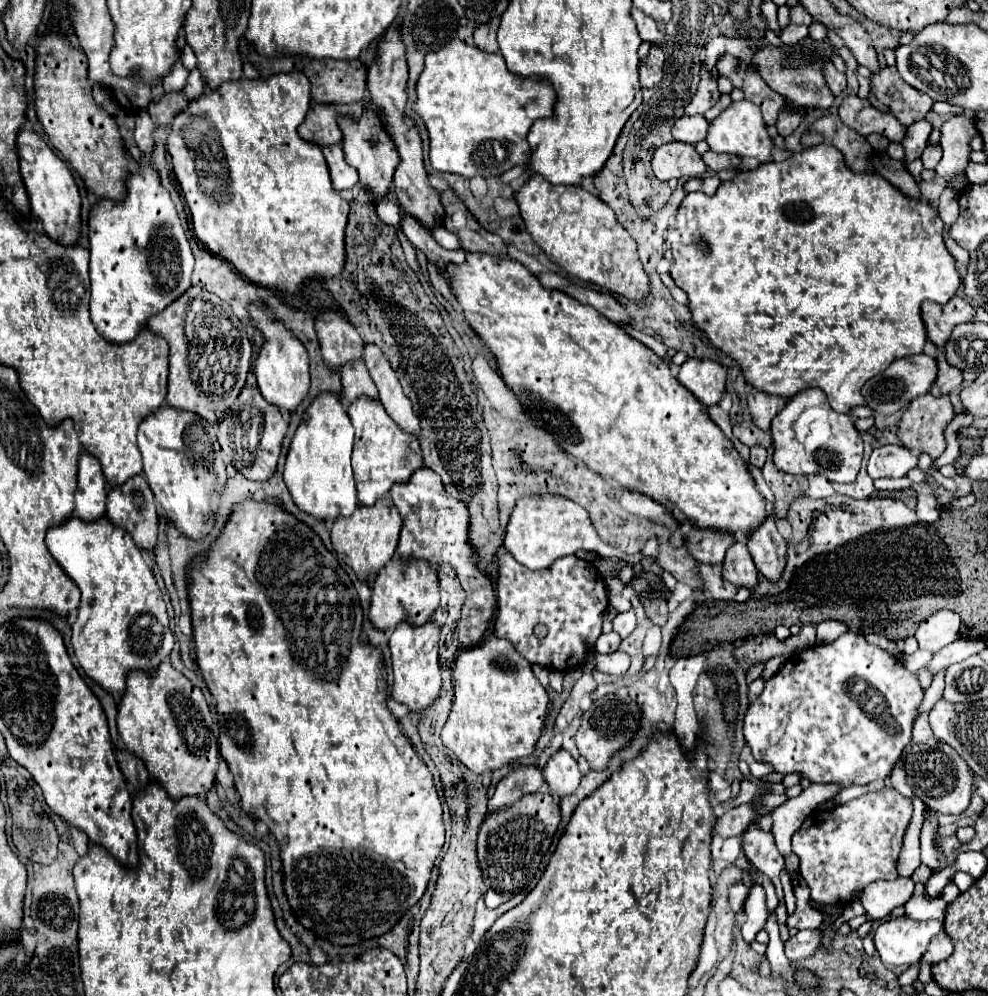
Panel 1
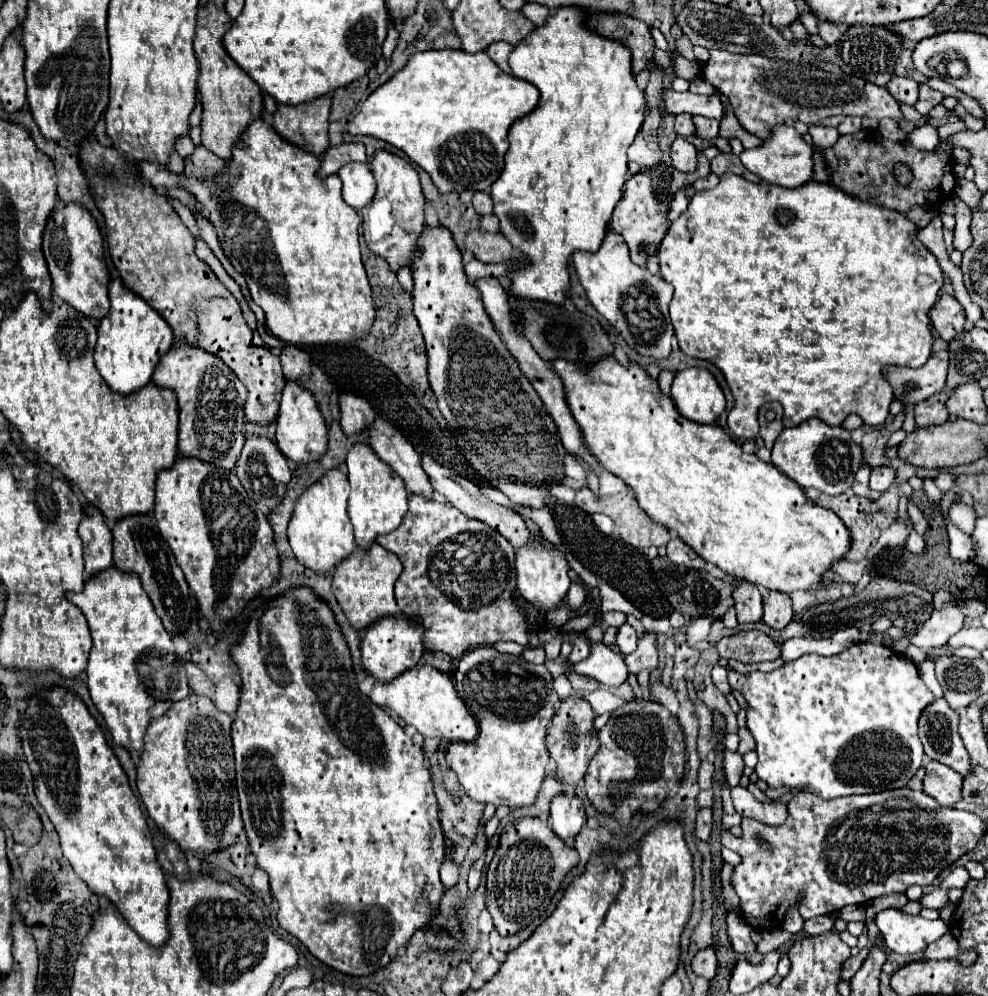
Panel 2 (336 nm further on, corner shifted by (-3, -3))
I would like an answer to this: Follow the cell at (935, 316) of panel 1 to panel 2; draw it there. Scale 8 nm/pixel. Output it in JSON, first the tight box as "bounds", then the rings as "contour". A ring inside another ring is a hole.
{"bounds":[929,294,965,342],"contour":[[[941,294],[935,306],[929,310],[929,320],[933,330],[945,340],[951,342],[965,330],[965,310],[963,306],[949,294]]]}

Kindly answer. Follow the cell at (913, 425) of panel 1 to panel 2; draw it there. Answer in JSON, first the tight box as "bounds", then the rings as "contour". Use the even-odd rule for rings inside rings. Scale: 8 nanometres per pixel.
{"bounds":[915,392,949,428],"contour":[[[941,392],[925,402],[919,402],[915,406],[915,424],[923,428],[923,426],[935,426],[935,424],[947,422],[949,412],[945,408],[945,400],[947,400],[947,394]]]}

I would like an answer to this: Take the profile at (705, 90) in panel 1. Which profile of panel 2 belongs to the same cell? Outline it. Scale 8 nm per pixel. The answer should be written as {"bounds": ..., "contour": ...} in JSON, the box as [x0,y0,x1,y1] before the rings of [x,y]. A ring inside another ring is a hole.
{"bounds":[693,116,719,138],"contour":[[[693,116],[693,122],[697,126],[697,134],[699,138],[717,138],[719,136],[719,122],[715,120],[709,120],[709,118],[703,118],[703,116]]]}

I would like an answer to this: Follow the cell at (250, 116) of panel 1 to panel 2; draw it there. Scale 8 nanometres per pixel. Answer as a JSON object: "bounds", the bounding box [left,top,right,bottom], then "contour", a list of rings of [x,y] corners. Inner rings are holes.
{"bounds":[139,118,375,344],"contour":[[[257,118],[241,134],[239,144],[231,148],[231,160],[211,178],[191,178],[185,172],[177,174],[167,166],[139,162],[141,176],[155,188],[187,190],[203,208],[201,214],[215,226],[219,244],[233,268],[247,280],[249,292],[257,306],[263,308],[269,330],[287,344],[337,344],[349,342],[353,336],[363,338],[375,320],[371,286],[361,262],[359,224],[361,216],[341,198],[341,182],[337,174],[319,178],[319,158],[307,154],[303,146],[291,146],[275,134],[275,128]]]}

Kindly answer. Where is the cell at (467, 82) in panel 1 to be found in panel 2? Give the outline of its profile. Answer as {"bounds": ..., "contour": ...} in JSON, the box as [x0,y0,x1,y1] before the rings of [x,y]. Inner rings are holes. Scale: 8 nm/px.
{"bounds":[349,48,541,194],"contour":[[[451,48],[451,50],[427,50],[427,52],[419,52],[419,54],[411,56],[409,62],[407,62],[407,66],[405,66],[403,70],[399,70],[391,80],[387,80],[385,84],[381,84],[381,86],[363,102],[361,112],[359,112],[359,114],[353,118],[353,122],[349,124],[349,132],[351,132],[351,134],[359,134],[359,136],[367,134],[367,136],[381,138],[381,140],[393,144],[395,148],[403,150],[413,162],[417,162],[417,164],[431,176],[433,184],[435,184],[437,190],[443,192],[443,194],[445,194],[445,192],[459,192],[459,194],[461,194],[461,192],[465,192],[465,190],[483,190],[483,192],[487,192],[487,190],[491,188],[491,184],[499,178],[501,170],[503,170],[503,156],[505,156],[505,152],[507,152],[507,148],[509,148],[509,140],[507,140],[509,128],[513,126],[515,120],[523,118],[525,114],[531,114],[533,108],[537,108],[539,96],[541,96],[541,94],[539,94],[539,90],[537,90],[533,84],[529,84],[529,82],[525,82],[525,80],[521,80],[521,78],[515,78],[513,74],[501,72],[499,66],[495,66],[495,62],[491,62],[491,58],[489,58],[485,52],[467,54],[467,52],[463,52],[463,50],[453,50],[453,48]]]}

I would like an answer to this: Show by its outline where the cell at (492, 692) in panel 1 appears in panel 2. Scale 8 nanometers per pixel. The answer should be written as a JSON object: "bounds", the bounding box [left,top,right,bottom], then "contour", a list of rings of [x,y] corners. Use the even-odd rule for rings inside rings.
{"bounds":[445,646,559,808],"contour":[[[485,646],[465,652],[461,656],[455,668],[455,688],[459,698],[477,716],[477,726],[479,726],[477,738],[473,742],[451,742],[445,754],[449,768],[457,774],[467,796],[481,804],[489,802],[495,806],[509,806],[509,808],[531,806],[535,802],[541,780],[545,778],[547,772],[549,750],[545,746],[545,736],[547,736],[547,726],[555,716],[555,704],[559,700],[557,692],[553,690],[551,672],[543,664],[531,664],[521,656],[503,654],[497,652],[493,646]],[[461,678],[467,680],[465,686],[461,686]]]}

